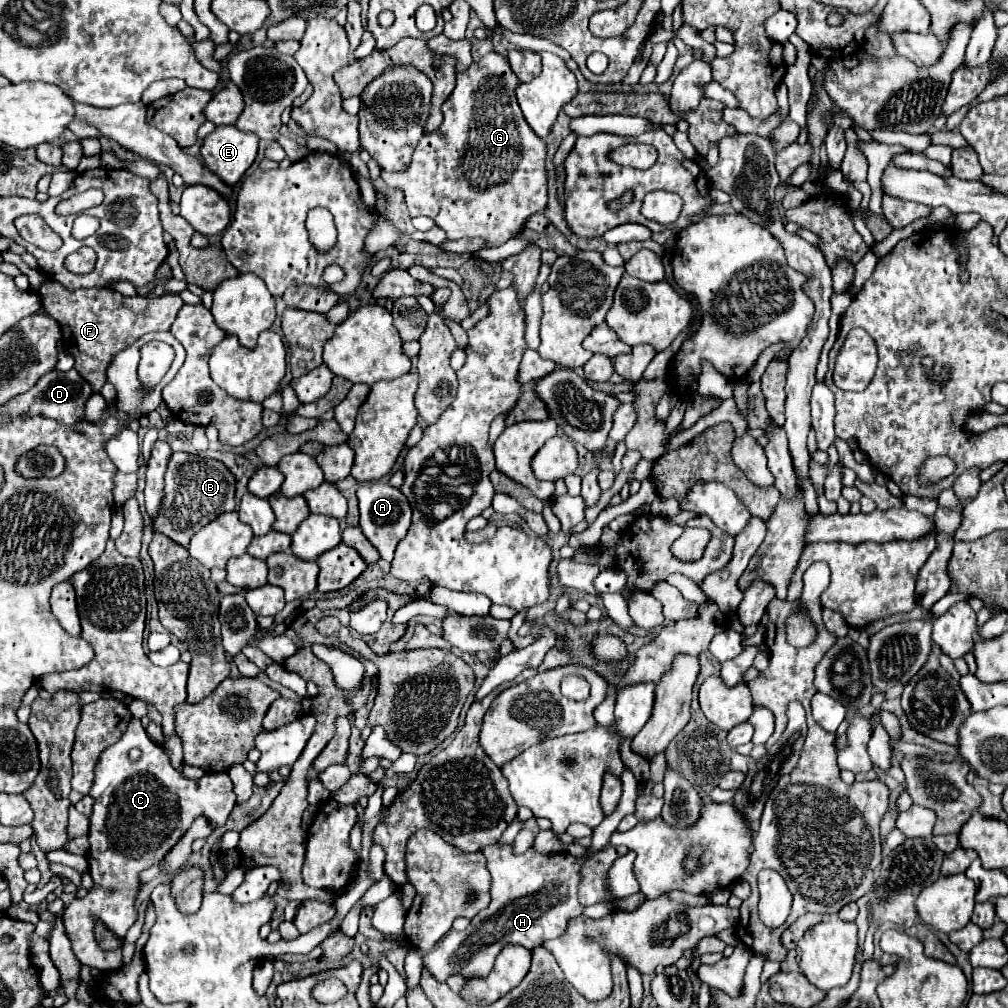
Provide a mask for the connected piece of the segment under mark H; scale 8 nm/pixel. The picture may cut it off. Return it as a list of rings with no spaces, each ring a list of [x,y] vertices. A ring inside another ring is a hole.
[[[511,845],[485,847],[487,869],[491,873],[491,903],[479,911],[465,931],[449,931],[437,947],[423,953],[423,967],[439,981],[445,983],[451,975],[465,979],[485,979],[493,967],[497,953],[513,943],[525,949],[541,945],[545,939],[561,937],[571,917],[583,913],[577,901],[577,881],[581,861],[573,855],[541,855],[535,849],[515,855]]]

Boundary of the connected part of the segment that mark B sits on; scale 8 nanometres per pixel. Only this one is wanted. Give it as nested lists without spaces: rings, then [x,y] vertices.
[[[173,453],[169,469],[165,475],[165,495],[161,509],[153,519],[153,531],[167,535],[171,541],[189,547],[191,537],[219,515],[235,509],[235,477],[233,473],[217,459],[191,455],[191,453]]]

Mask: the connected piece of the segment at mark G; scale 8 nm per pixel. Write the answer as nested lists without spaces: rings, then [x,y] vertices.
[[[491,51],[467,71],[457,75],[457,85],[443,105],[445,121],[433,133],[425,133],[411,157],[411,165],[401,173],[381,173],[381,179],[405,193],[411,217],[427,215],[445,233],[447,239],[483,237],[491,247],[513,239],[529,215],[547,207],[547,145],[527,125],[515,89],[519,77],[511,71],[505,55]]]

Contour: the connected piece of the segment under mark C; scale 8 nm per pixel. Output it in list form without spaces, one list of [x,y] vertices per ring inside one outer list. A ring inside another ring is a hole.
[[[131,719],[123,737],[115,745],[105,749],[105,753],[101,753],[101,757],[97,761],[97,769],[95,769],[95,781],[93,781],[89,795],[95,799],[95,805],[93,805],[91,823],[89,823],[91,847],[89,847],[87,859],[89,859],[89,873],[91,873],[95,885],[91,887],[85,897],[73,899],[63,909],[63,921],[65,921],[67,933],[71,935],[69,939],[71,939],[73,953],[77,955],[77,959],[83,965],[89,965],[95,969],[113,971],[113,969],[121,967],[121,963],[123,963],[121,949],[103,951],[99,947],[99,943],[95,939],[95,921],[101,921],[117,939],[125,939],[125,933],[137,921],[137,909],[133,903],[141,889],[139,873],[149,869],[151,865],[159,863],[175,847],[175,843],[185,835],[185,831],[191,827],[195,817],[205,815],[205,817],[209,817],[209,821],[213,825],[223,825],[235,807],[235,793],[233,793],[233,783],[227,773],[205,773],[197,783],[183,777],[179,771],[173,769],[163,747],[159,747],[157,743],[147,739],[147,733],[145,733],[141,721]],[[131,747],[137,747],[141,751],[141,757],[137,761],[131,761],[127,757],[127,751]]]

